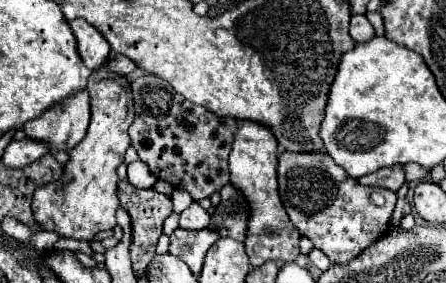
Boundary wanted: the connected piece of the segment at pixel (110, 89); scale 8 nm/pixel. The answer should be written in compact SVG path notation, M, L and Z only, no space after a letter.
M99 69L89 79L87 91L91 95L91 123L87 135L71 147L69 161L63 165L59 181L47 183L33 193L31 209L33 219L41 231L55 231L61 237L93 241L95 235L111 231L115 223L117 199L117 167L123 163L123 155L129 149L129 125L135 118L131 86L125 77L113 77L109 71Z

